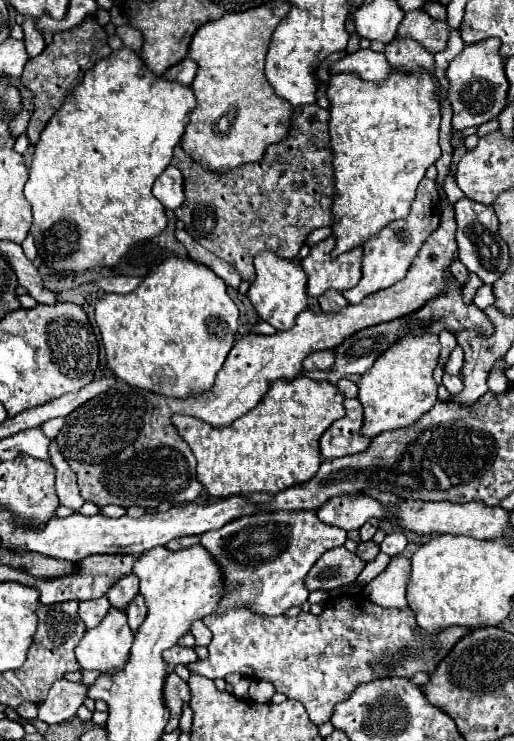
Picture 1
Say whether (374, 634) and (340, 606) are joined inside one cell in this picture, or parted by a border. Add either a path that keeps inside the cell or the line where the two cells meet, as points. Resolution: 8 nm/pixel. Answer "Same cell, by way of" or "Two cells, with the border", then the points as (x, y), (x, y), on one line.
Same cell, by way of (366, 620)

